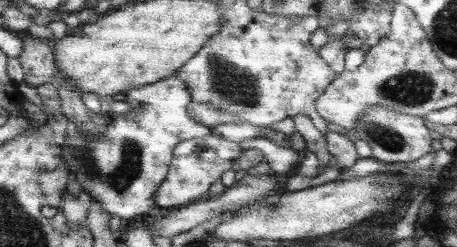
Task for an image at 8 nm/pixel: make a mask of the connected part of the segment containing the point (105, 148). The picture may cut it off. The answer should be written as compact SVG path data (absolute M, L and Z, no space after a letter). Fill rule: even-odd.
M175 73L153 84L132 89L129 95L139 101L139 107L131 108L125 114L114 115L103 135L91 142L91 138L87 137L84 131L72 124L68 126L65 144L61 146L69 171L75 175L75 181L82 187L83 192L85 191L85 194L100 204L105 211L125 220L149 214L155 207L156 189L167 173L175 145L193 138L203 139L214 133L211 128L194 122L190 117L187 111L188 105L191 104L188 86Z

